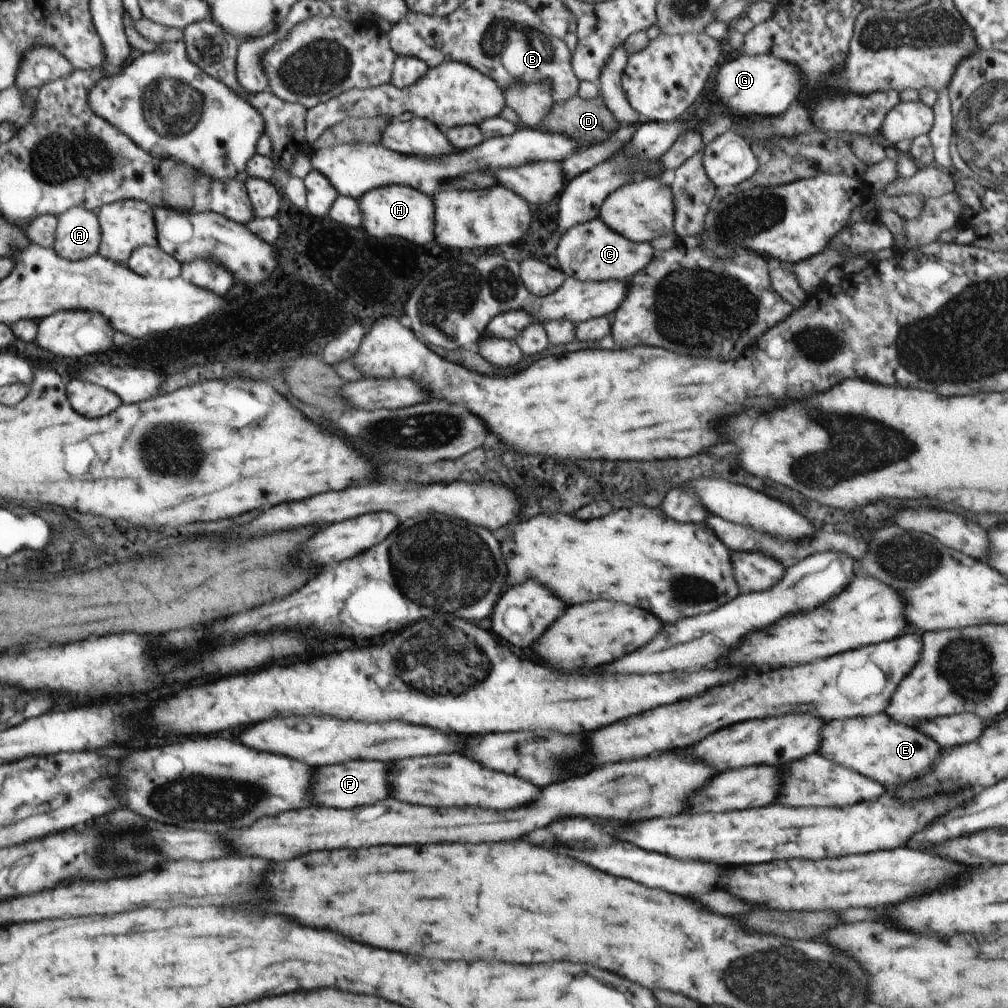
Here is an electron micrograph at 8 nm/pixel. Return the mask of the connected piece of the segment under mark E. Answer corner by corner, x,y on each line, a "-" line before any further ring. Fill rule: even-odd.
878,714
868,718
848,718
848,720
830,720
822,728
820,754
832,762
856,770
880,784
898,786
913,782
912,778
921,777
930,770
931,764
939,758
942,749
928,735
916,728
896,724
890,716

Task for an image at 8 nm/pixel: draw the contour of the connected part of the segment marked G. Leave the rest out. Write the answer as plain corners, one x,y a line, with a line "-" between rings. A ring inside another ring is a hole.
741,55
734,60
722,61
716,77
716,96
718,101
715,107
724,108
732,116
752,117
754,114
758,116
776,116
787,111
794,102
799,98
799,92
803,85
803,77
799,72
797,65
793,65
775,56
770,55

